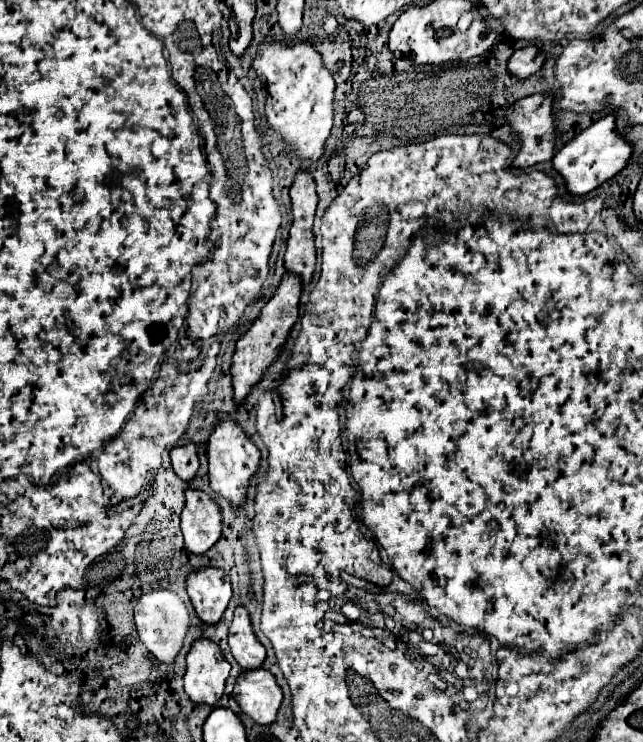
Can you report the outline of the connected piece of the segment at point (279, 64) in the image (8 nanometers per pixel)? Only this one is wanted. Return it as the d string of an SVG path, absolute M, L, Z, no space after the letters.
M264 38L258 46L258 52L254 54L252 68L256 70L262 84L266 84L266 90L270 98L266 98L266 116L272 130L276 130L290 148L294 148L294 154L300 158L308 158L316 162L324 152L324 142L332 128L332 98L334 98L334 78L324 68L322 56L316 52L312 42L308 40L292 40L292 42L276 42L272 38Z

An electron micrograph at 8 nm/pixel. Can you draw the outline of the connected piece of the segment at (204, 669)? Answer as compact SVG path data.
M208 638L194 640L186 660L188 660L188 670L184 676L186 694L196 704L216 706L220 702L230 672L230 664L224 658L220 646Z

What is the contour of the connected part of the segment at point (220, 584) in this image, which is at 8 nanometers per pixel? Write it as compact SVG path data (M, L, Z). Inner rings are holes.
M198 568L188 574L186 586L198 618L206 624L216 624L232 596L228 574L220 568Z

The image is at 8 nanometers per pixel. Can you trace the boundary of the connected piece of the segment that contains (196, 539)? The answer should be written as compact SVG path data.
M188 488L180 526L186 548L192 554L204 554L222 536L222 510L206 492Z

